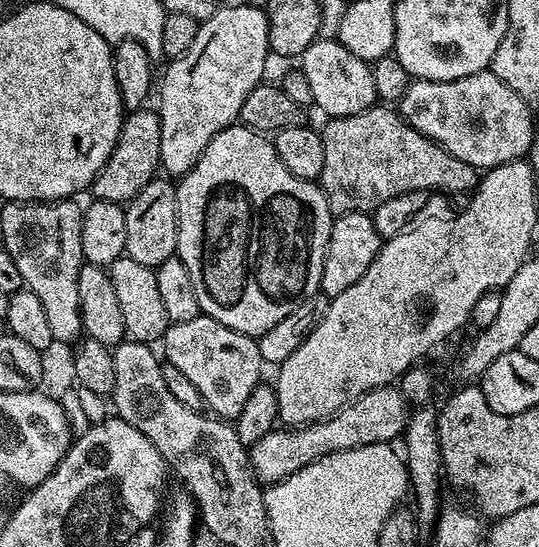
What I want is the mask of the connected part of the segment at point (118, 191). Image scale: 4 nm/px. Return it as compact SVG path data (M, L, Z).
M142 109L130 111L122 118L121 132L115 141L115 149L111 149L111 157L103 165L103 169L93 178L91 184L92 198L112 203L128 205L158 174L161 158L159 157L159 133L161 117L156 110Z

